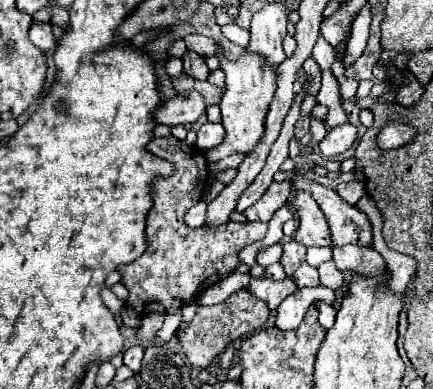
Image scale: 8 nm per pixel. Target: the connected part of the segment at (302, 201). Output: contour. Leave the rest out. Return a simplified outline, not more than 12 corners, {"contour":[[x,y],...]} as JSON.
{"contour":[[296,191],[300,219],[294,239],[306,247],[328,247],[330,229],[314,197]]}

